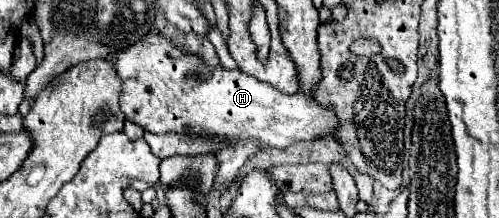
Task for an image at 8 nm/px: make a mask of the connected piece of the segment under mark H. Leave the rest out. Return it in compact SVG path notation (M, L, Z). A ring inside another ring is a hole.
M150 33L142 41L134 43L132 47L126 47L116 53L114 57L116 71L122 79L122 95L120 95L120 109L126 115L128 121L134 121L142 125L146 131L152 133L188 133L188 135L220 135L230 141L228 149L216 151L216 159L220 163L216 183L224 183L222 193L226 193L230 181L236 179L238 169L246 163L246 159L256 153L262 147L276 147L284 149L288 145L294 145L298 141L312 141L326 137L338 129L338 115L332 107L320 105L310 93L282 93L270 83L258 81L240 69L228 71L228 69L210 69L206 67L198 57L186 55L184 51L176 49L166 37Z

